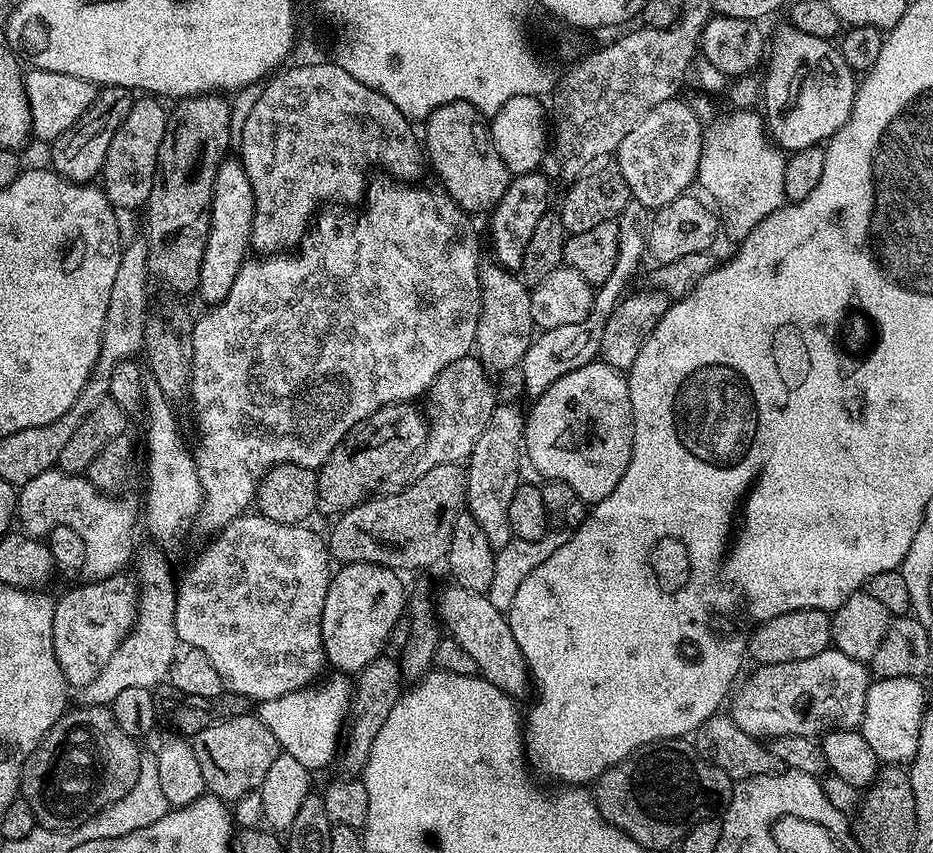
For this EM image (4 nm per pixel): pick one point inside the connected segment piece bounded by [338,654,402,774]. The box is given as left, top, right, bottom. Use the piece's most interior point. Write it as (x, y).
(380, 691)

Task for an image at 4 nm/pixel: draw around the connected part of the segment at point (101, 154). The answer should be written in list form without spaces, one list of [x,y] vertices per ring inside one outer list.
[[[105,87],[97,95],[94,103],[88,107],[88,113],[74,125],[70,130],[66,130],[60,137],[51,141],[52,164],[59,176],[64,176],[67,180],[73,180],[75,184],[87,184],[95,181],[103,173],[106,162],[106,150],[110,150],[110,138],[122,126],[126,114],[130,114],[134,96],[127,88]]]

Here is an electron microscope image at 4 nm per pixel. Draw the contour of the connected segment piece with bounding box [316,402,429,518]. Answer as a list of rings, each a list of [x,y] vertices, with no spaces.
[[[401,402],[399,404],[387,404],[376,412],[370,413],[362,422],[358,422],[350,431],[344,435],[342,442],[334,446],[330,458],[316,474],[318,482],[318,498],[316,499],[316,512],[319,515],[335,518],[341,512],[348,512],[359,504],[365,503],[383,485],[384,481],[394,473],[405,467],[404,463],[411,461],[424,447],[428,437],[428,421],[425,413],[416,409],[417,405],[412,402]]]

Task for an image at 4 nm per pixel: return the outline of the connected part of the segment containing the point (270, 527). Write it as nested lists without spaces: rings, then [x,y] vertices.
[[[245,514],[243,516],[235,516],[234,519],[226,525],[223,525],[219,529],[220,532],[216,536],[216,541],[213,544],[208,544],[200,552],[200,557],[189,566],[184,572],[184,577],[181,575],[179,577],[178,583],[176,585],[176,609],[174,610],[174,626],[176,627],[176,639],[181,645],[187,646],[188,648],[197,648],[202,654],[206,654],[206,658],[210,658],[210,663],[214,665],[214,670],[218,670],[218,674],[223,678],[227,691],[237,692],[243,696],[248,696],[253,702],[267,702],[270,700],[277,700],[280,696],[285,696],[290,694],[294,690],[299,688],[307,688],[309,684],[313,683],[321,675],[320,667],[325,667],[326,657],[324,654],[324,643],[322,642],[322,612],[326,606],[326,594],[328,593],[328,581],[332,579],[334,572],[330,567],[328,569],[328,564],[330,565],[330,557],[328,554],[327,543],[323,539],[320,540],[315,536],[314,533],[308,529],[308,526],[304,524],[283,524],[282,522],[274,522],[270,518],[259,514]]]

